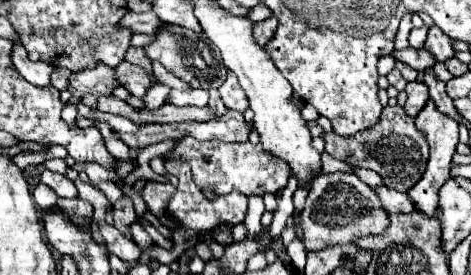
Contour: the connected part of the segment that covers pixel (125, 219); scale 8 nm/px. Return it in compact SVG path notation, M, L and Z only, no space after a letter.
M123 198L123 200L115 202L113 208L115 208L115 214L113 214L115 222L113 222L113 224L115 224L117 228L121 228L121 232L125 232L125 236L131 236L129 230L127 230L127 226L129 226L131 222L135 222L135 210L133 210L131 200L129 200L129 198Z

